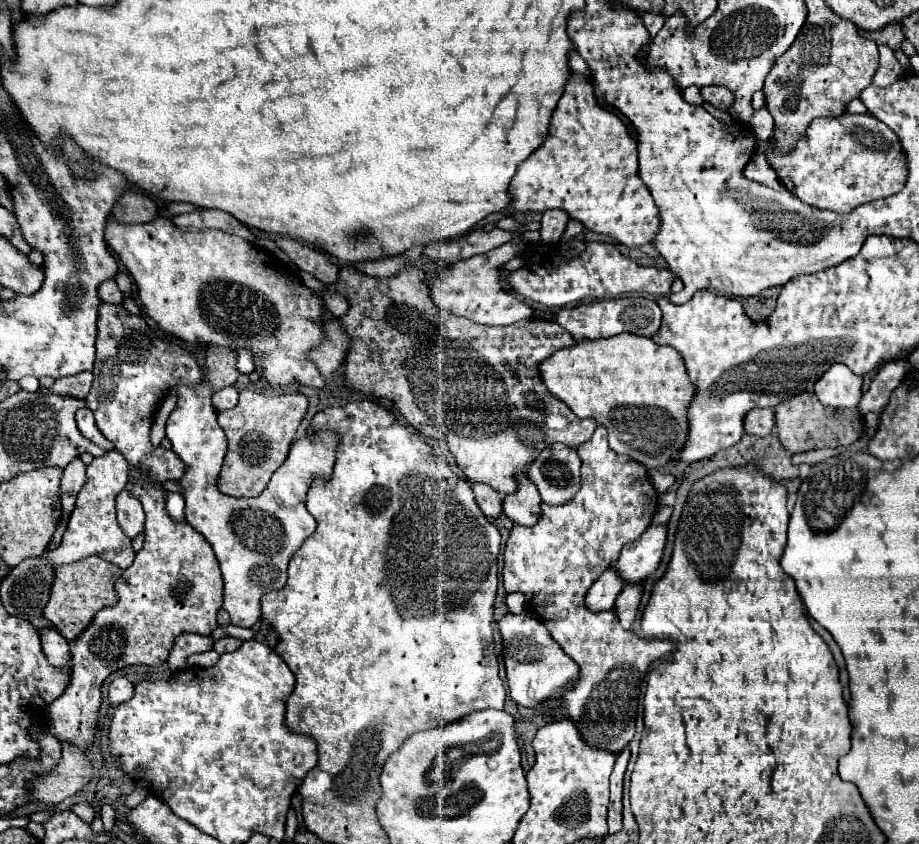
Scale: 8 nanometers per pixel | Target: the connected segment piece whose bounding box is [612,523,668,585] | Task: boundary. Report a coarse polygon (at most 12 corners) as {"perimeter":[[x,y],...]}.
{"perimeter":[[650,525],[612,567],[626,583],[652,575],[664,555],[668,525]]}

